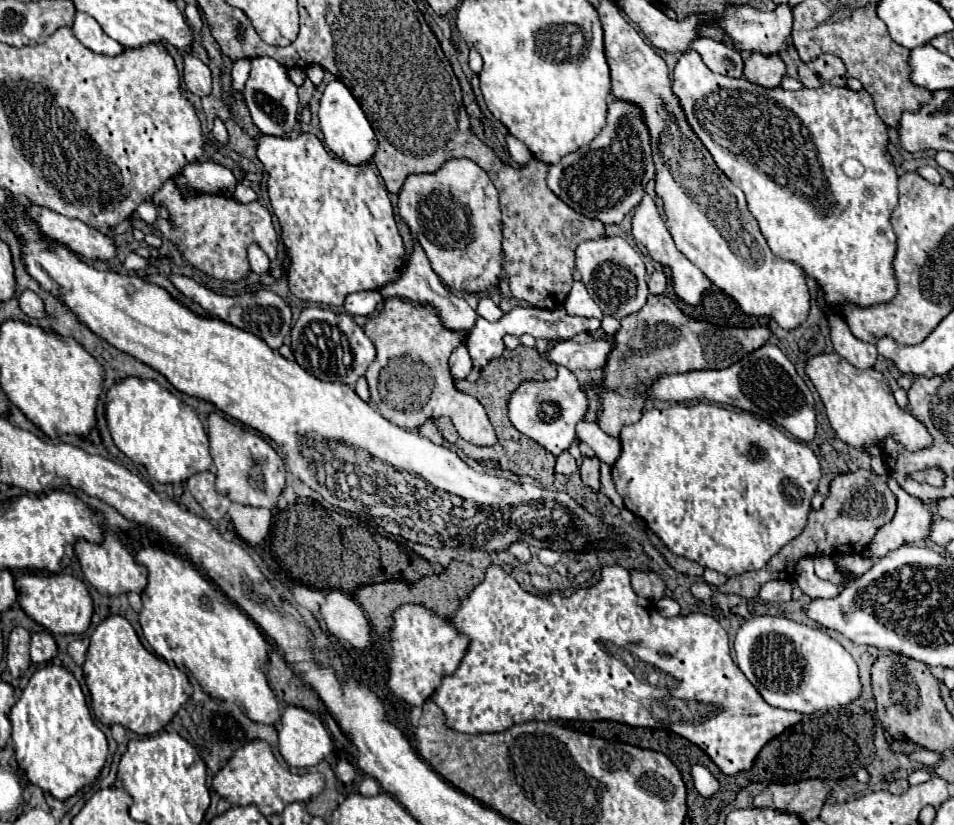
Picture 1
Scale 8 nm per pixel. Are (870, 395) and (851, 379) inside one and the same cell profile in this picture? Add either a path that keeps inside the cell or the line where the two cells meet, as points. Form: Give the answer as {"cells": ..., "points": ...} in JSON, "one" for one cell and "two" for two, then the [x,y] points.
{"cells":"one","points":[[867,379]]}

